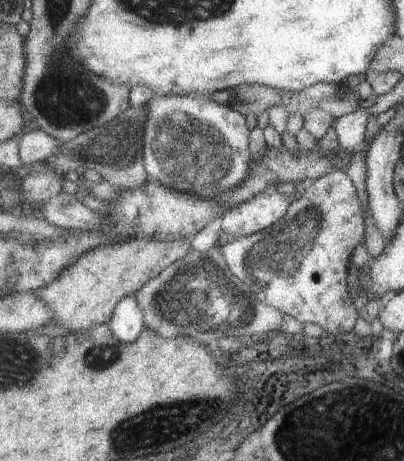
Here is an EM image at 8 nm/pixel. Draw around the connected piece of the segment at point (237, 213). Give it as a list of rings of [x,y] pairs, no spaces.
[[[268,191],[230,208],[222,216],[222,233],[228,239],[249,236],[281,220],[296,198]]]

